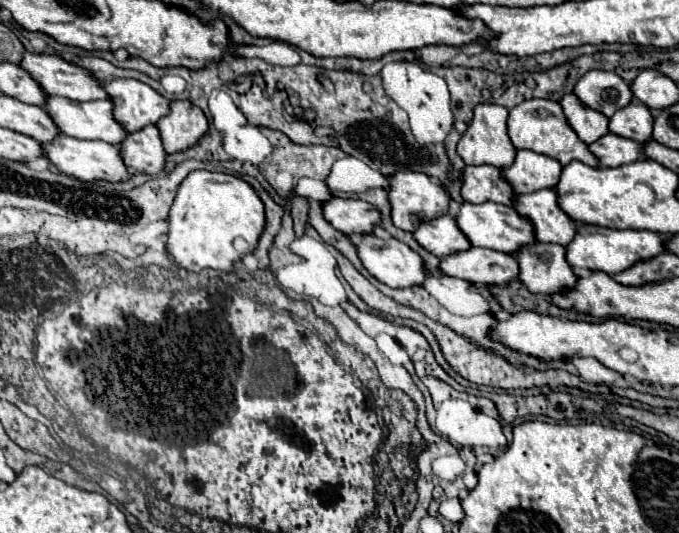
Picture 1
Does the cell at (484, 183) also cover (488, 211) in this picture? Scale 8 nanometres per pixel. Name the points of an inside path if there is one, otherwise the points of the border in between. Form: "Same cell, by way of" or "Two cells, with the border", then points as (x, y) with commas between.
Two cells, with the border (464, 201), (472, 202), (473, 204), (482, 204), (483, 202), (489, 201), (496, 202), (499, 204), (512, 205)

